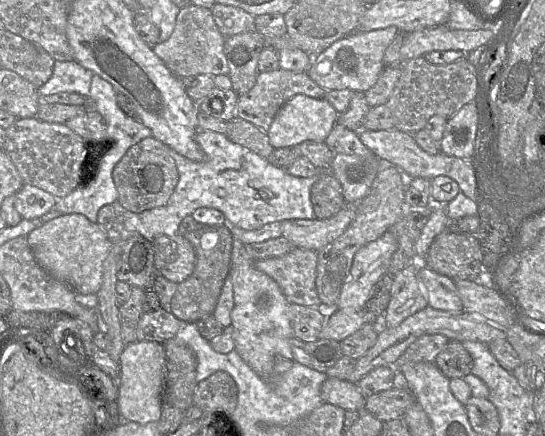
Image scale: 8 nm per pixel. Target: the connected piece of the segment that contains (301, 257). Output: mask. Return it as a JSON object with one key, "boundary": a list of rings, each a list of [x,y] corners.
{"boundary":[[[294,248],[275,258],[255,261],[255,268],[274,279],[290,304],[324,308],[316,288],[317,251]]]}

